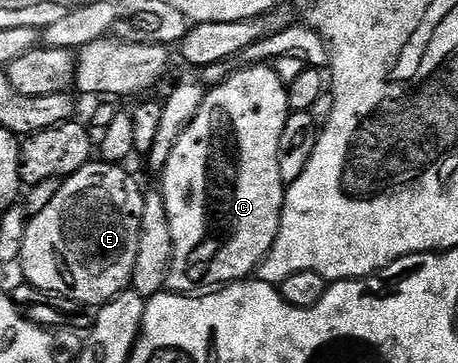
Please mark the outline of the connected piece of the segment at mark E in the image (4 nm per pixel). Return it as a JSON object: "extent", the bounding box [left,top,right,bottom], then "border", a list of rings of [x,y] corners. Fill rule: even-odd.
{"extent":[19,161,144,309],"border":[[[91,161],[83,165],[74,175],[62,182],[59,193],[51,197],[47,209],[43,209],[38,215],[32,216],[27,225],[27,233],[23,237],[23,249],[19,260],[19,268],[25,274],[24,282],[31,287],[37,287],[40,291],[48,291],[50,295],[56,295],[62,299],[68,299],[70,304],[86,303],[92,309],[111,303],[118,293],[126,290],[133,282],[133,270],[135,269],[136,254],[139,253],[140,227],[143,225],[144,197],[143,187],[137,184],[137,179],[129,171],[124,171],[124,166],[104,161]]]}

